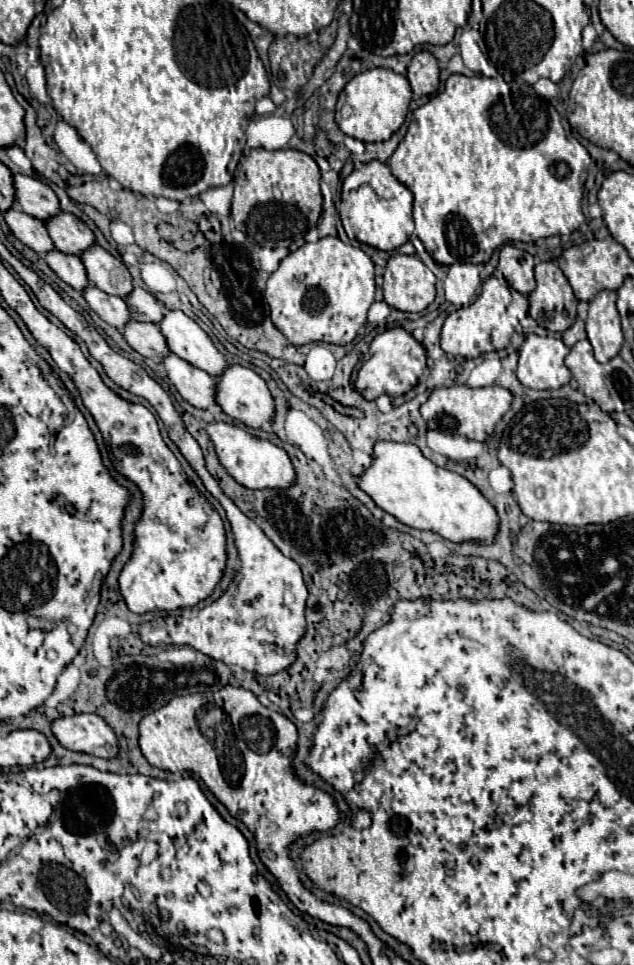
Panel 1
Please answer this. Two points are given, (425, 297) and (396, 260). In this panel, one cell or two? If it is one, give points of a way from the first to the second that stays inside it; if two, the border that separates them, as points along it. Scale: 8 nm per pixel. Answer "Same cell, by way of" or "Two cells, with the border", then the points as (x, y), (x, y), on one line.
Same cell, by way of (418, 270)

